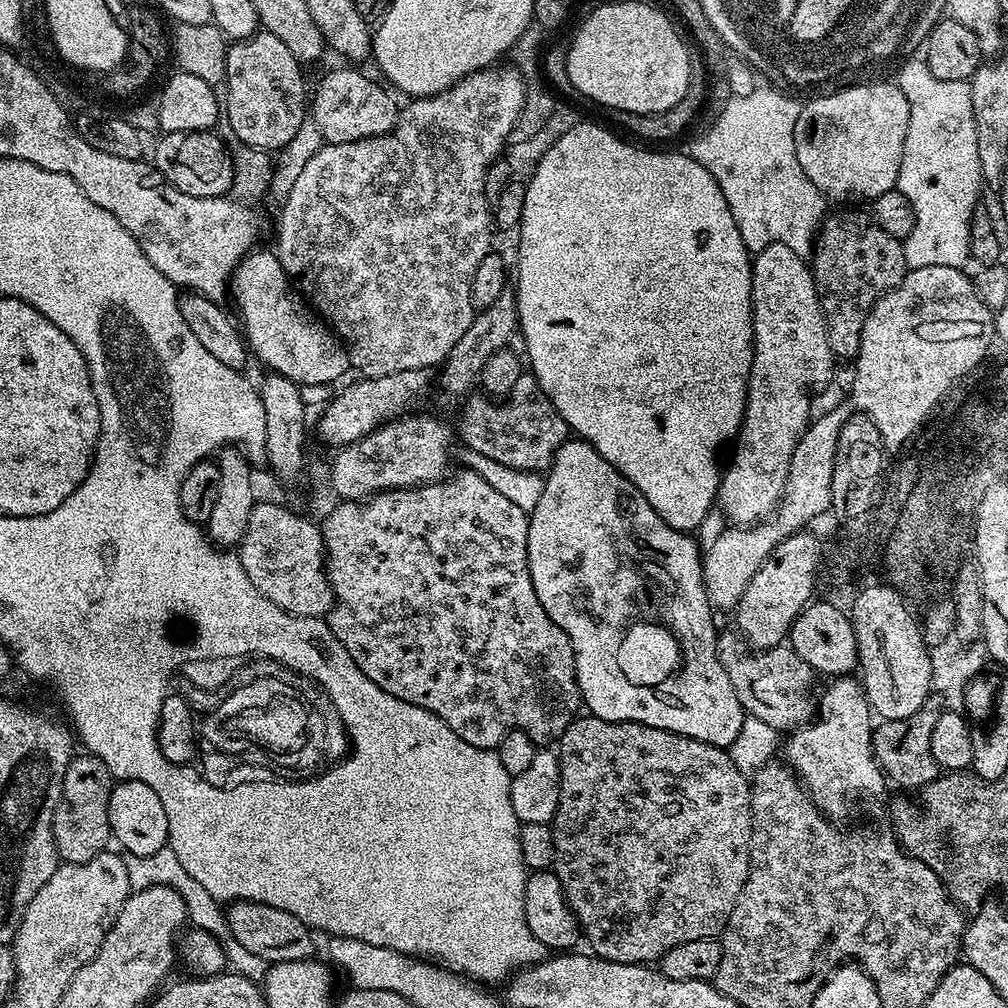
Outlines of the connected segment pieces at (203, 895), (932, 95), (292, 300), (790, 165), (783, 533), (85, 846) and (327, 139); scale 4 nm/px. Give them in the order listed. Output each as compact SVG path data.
M165 846L150 857L140 858L136 856L128 856L125 859L127 866L127 880L129 889L136 891L138 889L148 889L150 886L164 885L170 886L174 890L178 890L183 904L187 908L187 921L195 928L202 929L204 932L210 933L223 946L223 952L227 965L235 974L245 977L257 984L261 983L265 974L268 972L270 964L256 954L251 954L246 946L242 946L240 942L233 938L233 932L230 930L227 921L227 915L212 894L207 893L194 878L187 874L182 867L182 862L175 857L172 848Z
M909 58L899 65L900 73L894 76L894 83L900 87L902 94L906 94L906 102L910 106L910 122L906 126L906 142L902 146L902 166L898 170L896 188L910 202L912 213L914 214L914 226L910 230L908 237L902 242L904 245L904 257L909 269L921 268L922 266L950 266L951 268L963 269L964 263L969 263L972 251L968 243L970 242L970 222L972 212L978 206L976 200L980 196L982 181L980 178L980 167L978 166L978 142L974 135L974 110L970 102L970 83L967 80L947 80L946 78L934 78L930 74L930 66L925 64L923 59Z
M253 250L243 256L230 281L230 296L236 299L236 308L240 311L238 320L249 349L254 353L255 359L257 356L260 361L266 362L275 375L284 376L299 385L333 385L334 381L351 369L347 348L331 327L306 307L304 298L284 273L284 267L275 251L260 251Z
M764 86L757 87L756 92L746 97L733 96L726 110L718 114L718 118L707 125L708 129L686 148L687 155L707 170L718 182L718 190L722 190L722 198L730 206L730 214L738 226L738 234L742 234L742 242L749 253L761 252L771 244L790 246L794 254L808 258L812 255L816 243L816 234L820 231L820 222L826 215L826 198L806 178L802 166L798 166L798 154L794 150L794 126L798 122L801 101L791 100L780 92L771 92Z
M841 406L830 413L817 416L804 429L798 438L792 455L792 465L788 471L788 481L784 487L784 499L780 501L774 517L759 526L732 526L725 531L723 539L715 543L710 550L702 553L704 566L704 589L708 592L708 601L713 609L735 609L737 602L746 590L748 580L760 568L760 550L770 555L787 537L807 527L807 520L826 513L832 506L832 471L836 457L836 443L840 427L848 419L850 412Z
M91 754L83 755L73 755L66 766L60 800L53 815L53 840L59 859L65 864L90 862L109 847L112 835L110 818L107 817L114 785L112 775L106 770L106 762Z
M340 67L344 68L326 73L321 78L316 93L313 91L310 96L310 120L318 126L321 141L326 144L341 144L388 135L396 125L397 97L383 83L375 84L370 77L363 76L356 69L359 67Z

